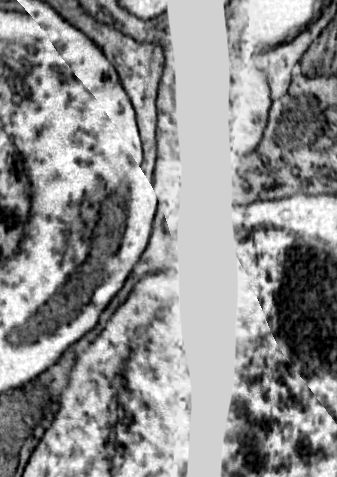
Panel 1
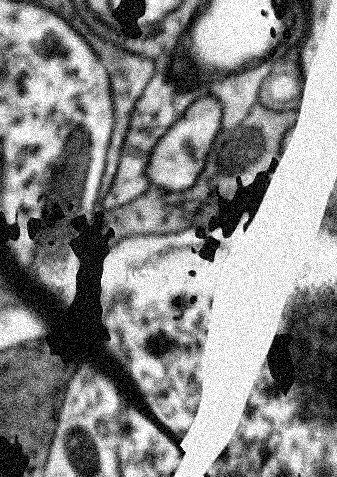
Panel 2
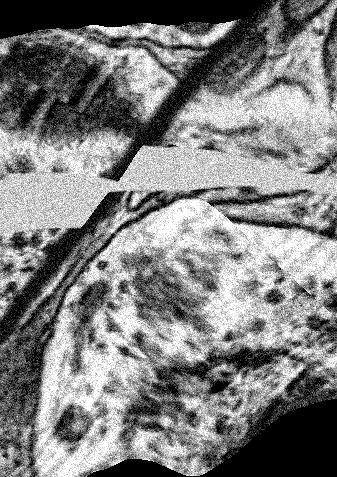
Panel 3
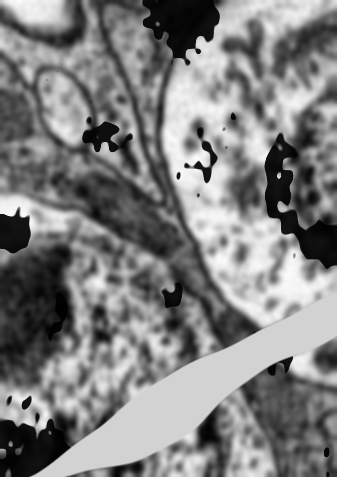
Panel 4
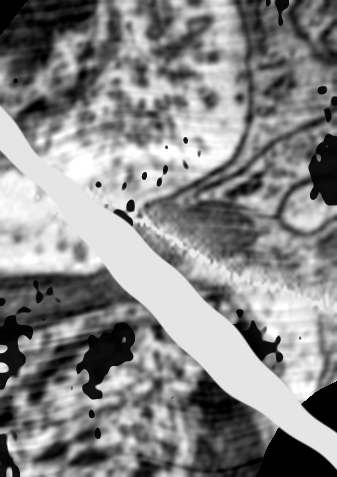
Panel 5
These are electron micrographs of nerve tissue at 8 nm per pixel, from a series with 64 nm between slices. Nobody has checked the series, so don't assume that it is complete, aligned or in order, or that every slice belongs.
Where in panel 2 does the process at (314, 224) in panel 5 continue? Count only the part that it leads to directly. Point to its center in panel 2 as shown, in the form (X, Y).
(188, 143)

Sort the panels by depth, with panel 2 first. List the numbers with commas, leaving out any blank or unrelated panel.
2, 1, 3, 4, 5

